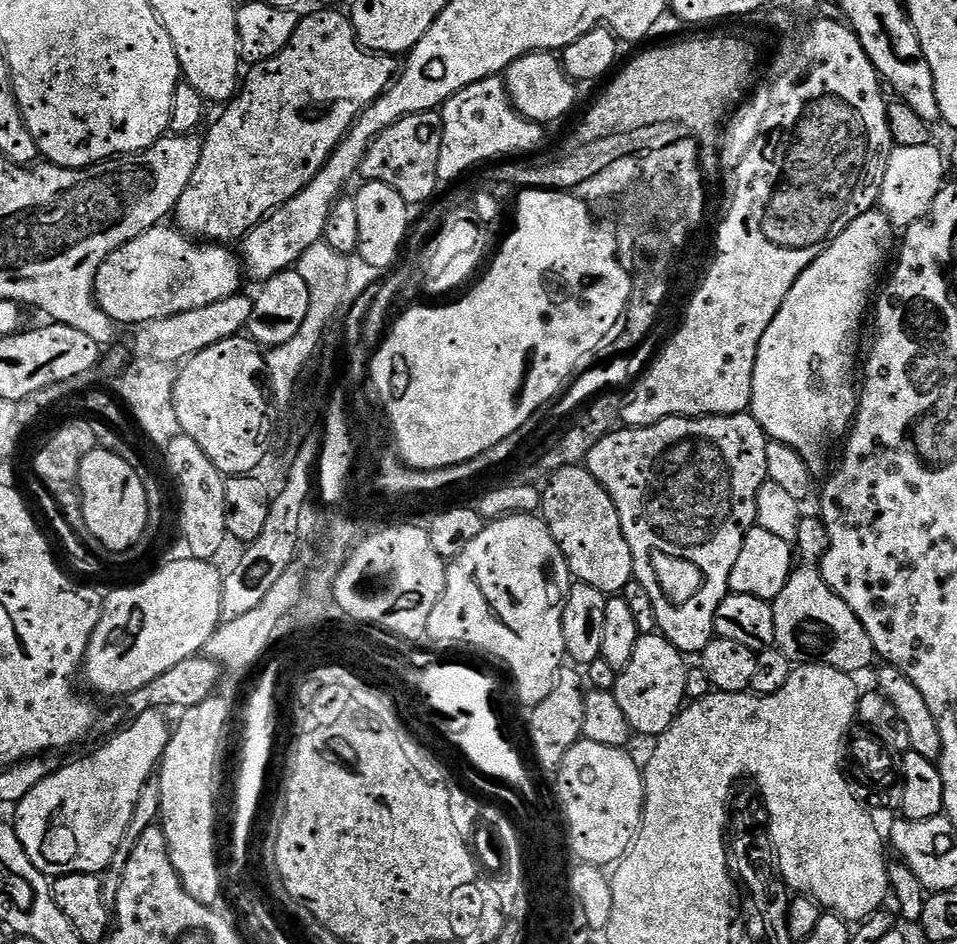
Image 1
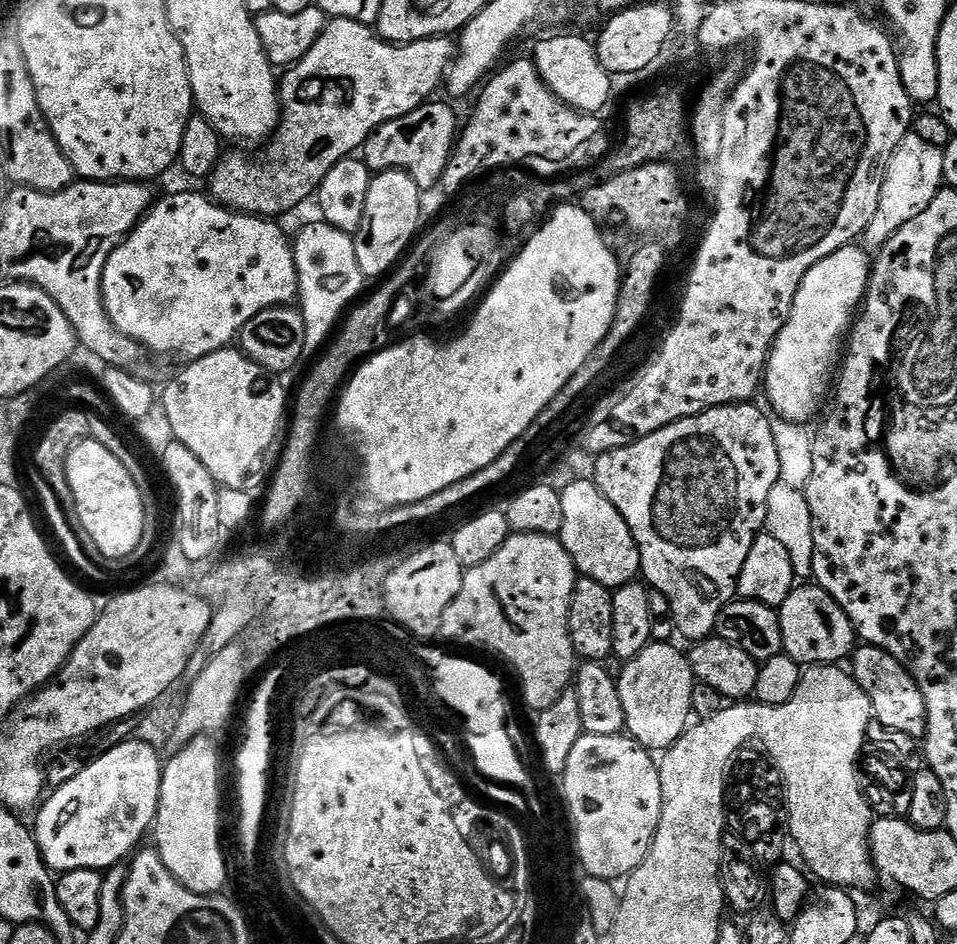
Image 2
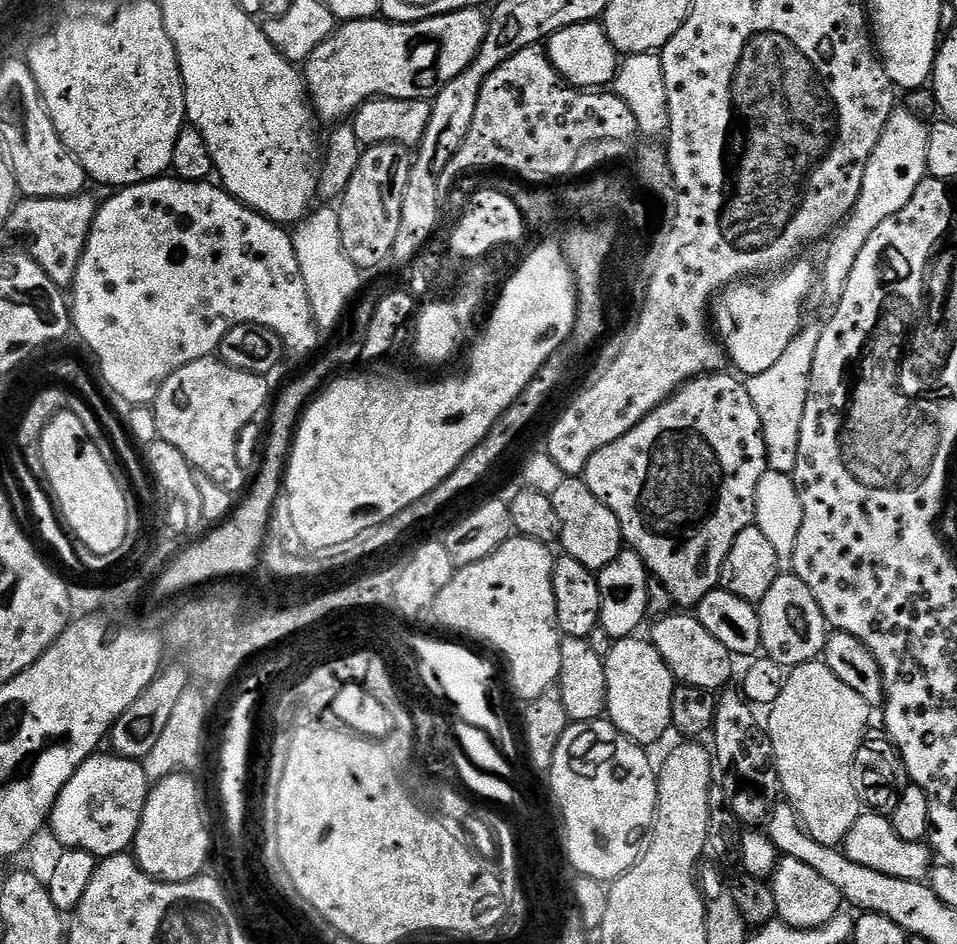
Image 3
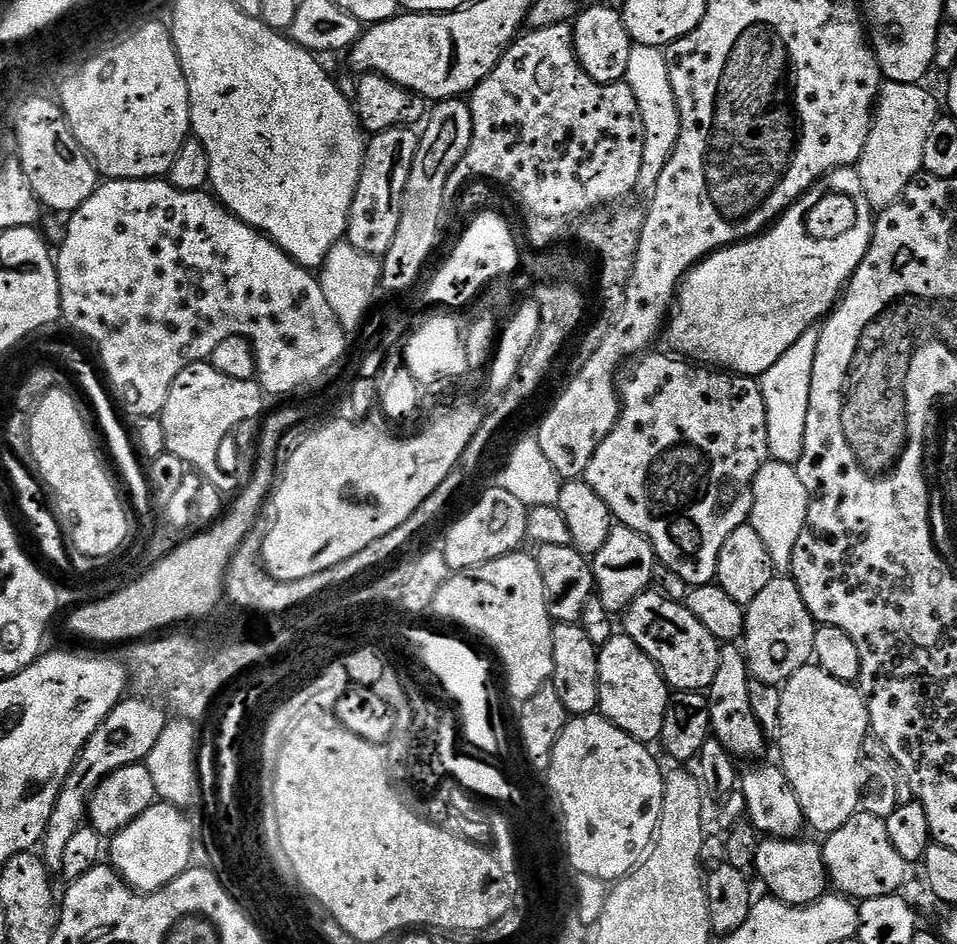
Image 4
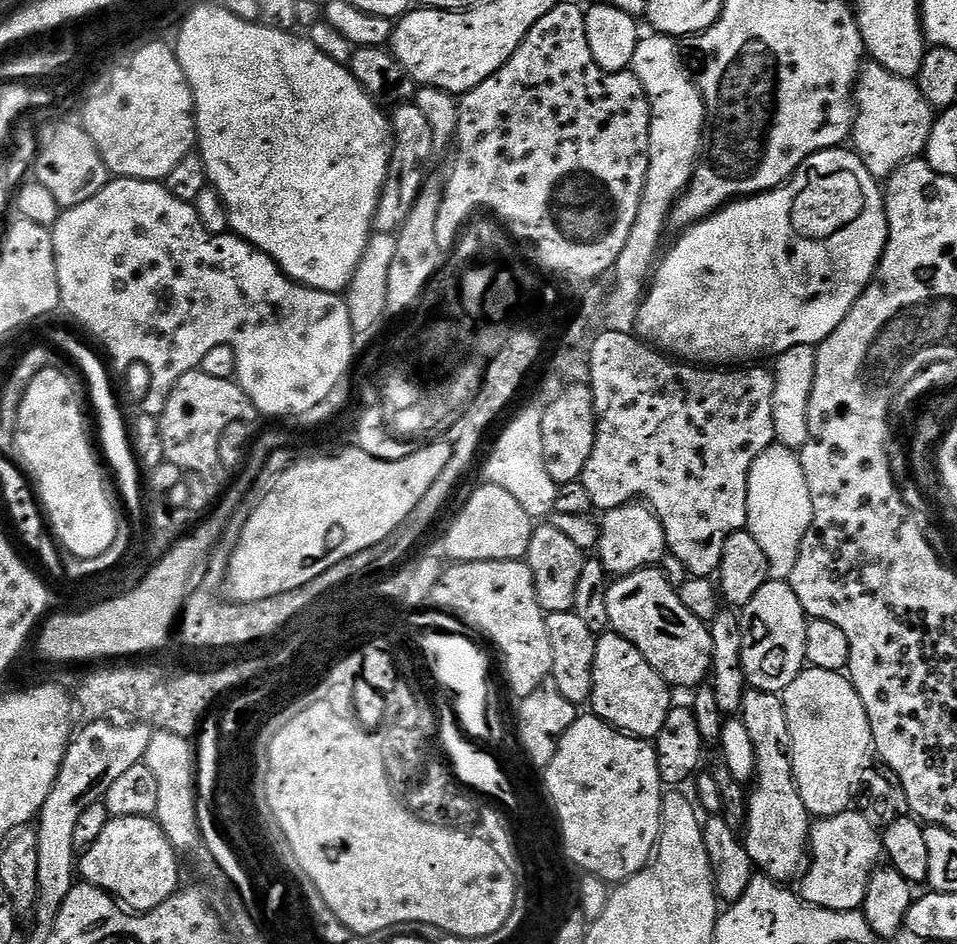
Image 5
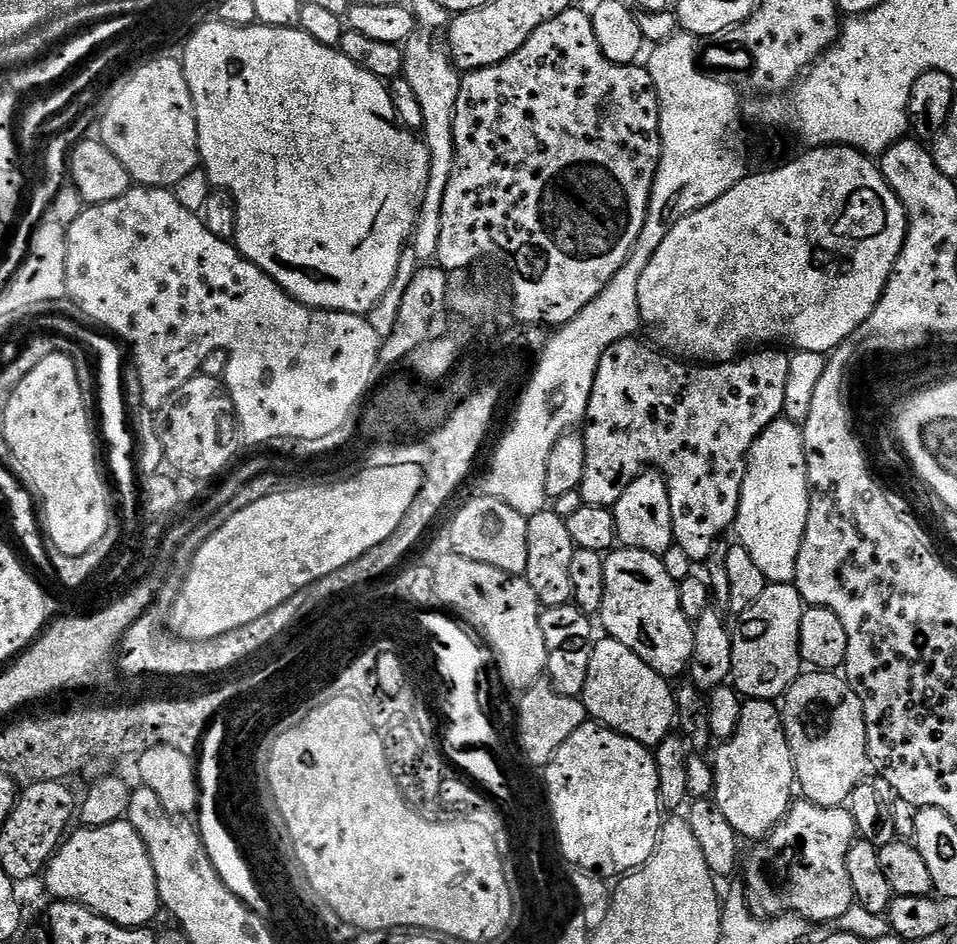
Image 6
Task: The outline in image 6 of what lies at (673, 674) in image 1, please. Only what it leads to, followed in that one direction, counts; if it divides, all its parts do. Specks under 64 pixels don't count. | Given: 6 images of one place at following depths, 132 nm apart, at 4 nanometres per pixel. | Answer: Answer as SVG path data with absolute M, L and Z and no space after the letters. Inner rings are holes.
M611 638L597 639L592 646L590 666L582 693L584 709L595 723L644 744L653 740L660 744L677 723L674 688L665 677L655 672L634 650Z

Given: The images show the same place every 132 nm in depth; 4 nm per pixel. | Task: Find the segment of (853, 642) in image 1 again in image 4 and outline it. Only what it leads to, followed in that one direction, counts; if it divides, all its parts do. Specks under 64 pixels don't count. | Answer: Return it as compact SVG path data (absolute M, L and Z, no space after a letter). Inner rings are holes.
M774 578L746 605L742 651L748 658L748 671L767 684L783 685L799 668L813 659L814 634L818 625L813 620L802 594L791 578Z

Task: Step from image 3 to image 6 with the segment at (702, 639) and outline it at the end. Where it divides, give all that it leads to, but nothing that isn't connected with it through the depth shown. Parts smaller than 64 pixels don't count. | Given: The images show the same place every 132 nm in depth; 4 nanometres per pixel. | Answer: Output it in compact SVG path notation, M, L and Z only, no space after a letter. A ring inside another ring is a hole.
M623 546L609 551L604 556L604 593L598 619L611 639L634 650L658 675L673 678L687 669L694 648L693 621L682 610L677 581L666 574L661 557Z

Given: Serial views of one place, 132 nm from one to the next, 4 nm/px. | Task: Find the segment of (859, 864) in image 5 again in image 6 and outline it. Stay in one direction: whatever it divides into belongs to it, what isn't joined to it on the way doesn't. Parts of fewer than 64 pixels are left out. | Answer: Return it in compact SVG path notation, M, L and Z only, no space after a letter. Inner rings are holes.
M797 799L780 822L772 827L772 831L763 840L751 845L752 853L743 857L742 891L744 899L748 901L749 910L761 918L791 914L809 922L839 921L854 903L850 874L846 870L846 854L857 836L856 823L847 807L823 808L811 804L809 800Z

